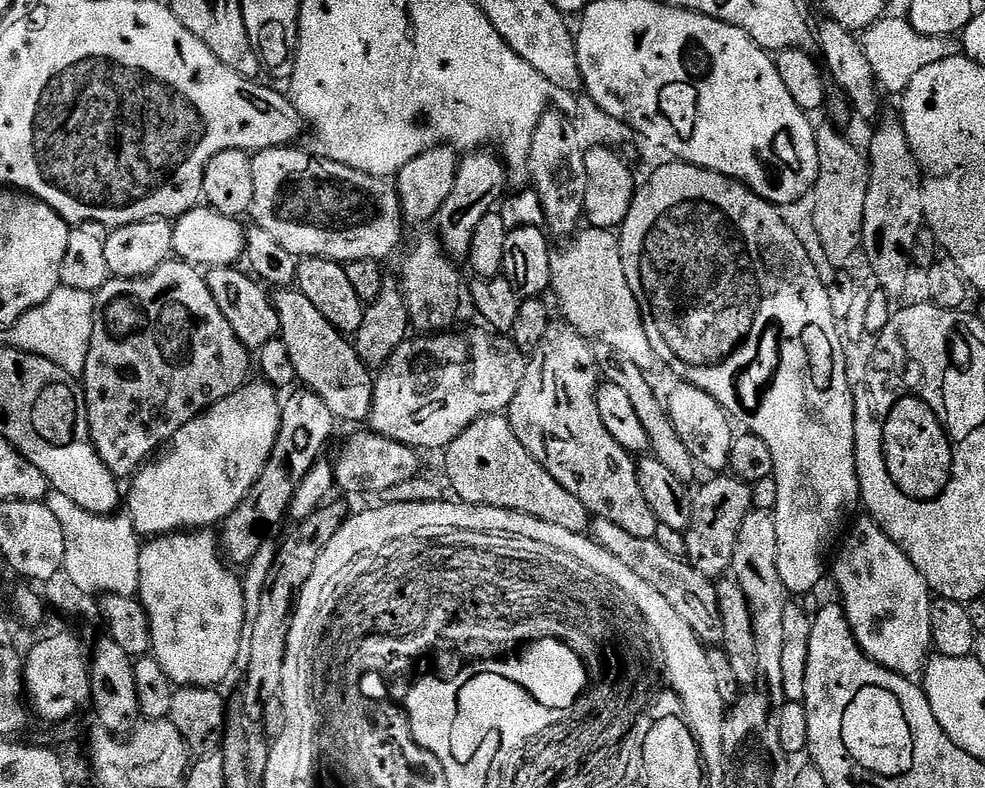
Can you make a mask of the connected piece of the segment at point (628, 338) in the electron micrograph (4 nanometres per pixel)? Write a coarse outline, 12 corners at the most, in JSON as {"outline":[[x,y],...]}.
{"outline":[[593,227],[551,257],[577,336],[650,368],[616,234]]}

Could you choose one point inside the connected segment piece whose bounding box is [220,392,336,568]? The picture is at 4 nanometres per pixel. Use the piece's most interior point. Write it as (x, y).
(246, 531)

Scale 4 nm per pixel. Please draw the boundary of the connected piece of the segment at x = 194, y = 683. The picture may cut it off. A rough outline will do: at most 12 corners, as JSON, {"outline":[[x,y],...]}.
{"outline":[[208,530],[140,549],[150,652],[177,689],[241,659],[244,586]]}

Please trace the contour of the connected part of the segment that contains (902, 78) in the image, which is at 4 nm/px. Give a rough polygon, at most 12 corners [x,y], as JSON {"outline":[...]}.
{"outline":[[883,17],[860,38],[877,83],[904,93],[945,41]]}

